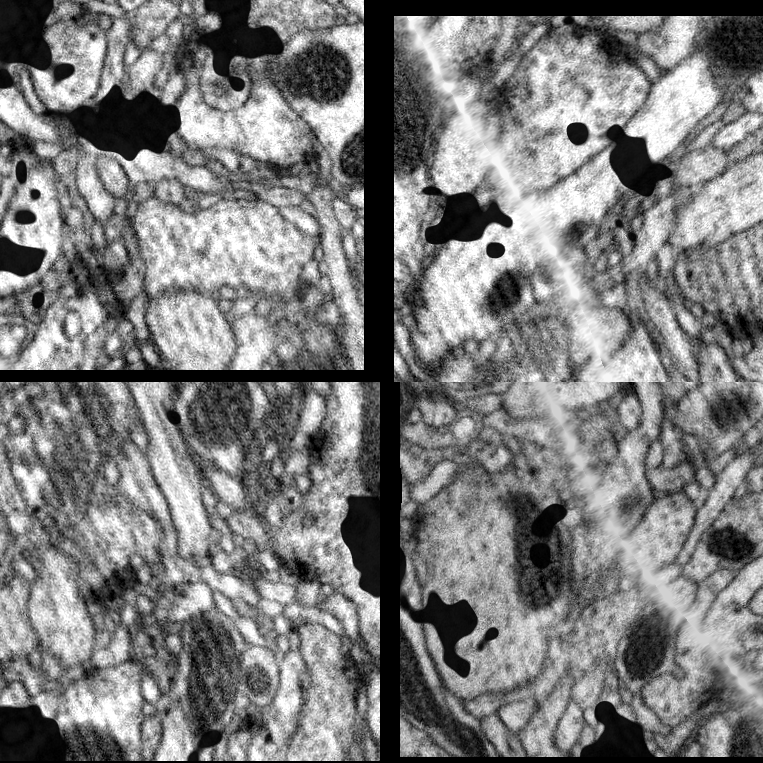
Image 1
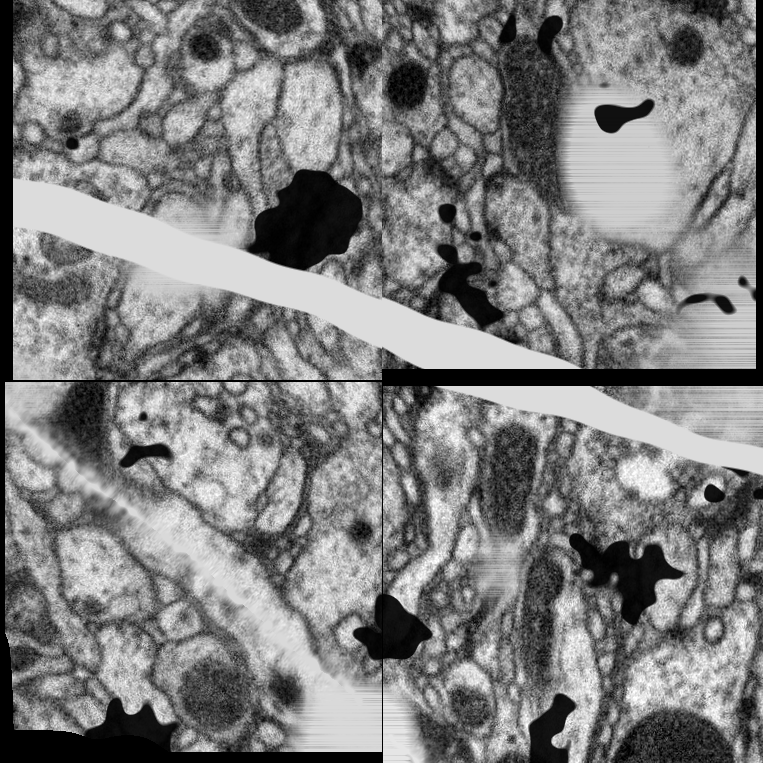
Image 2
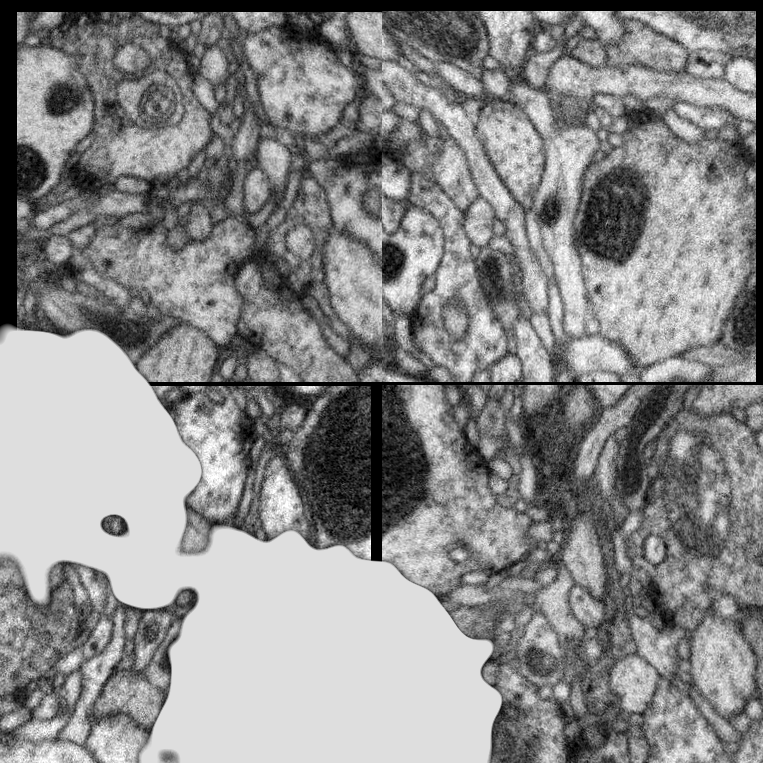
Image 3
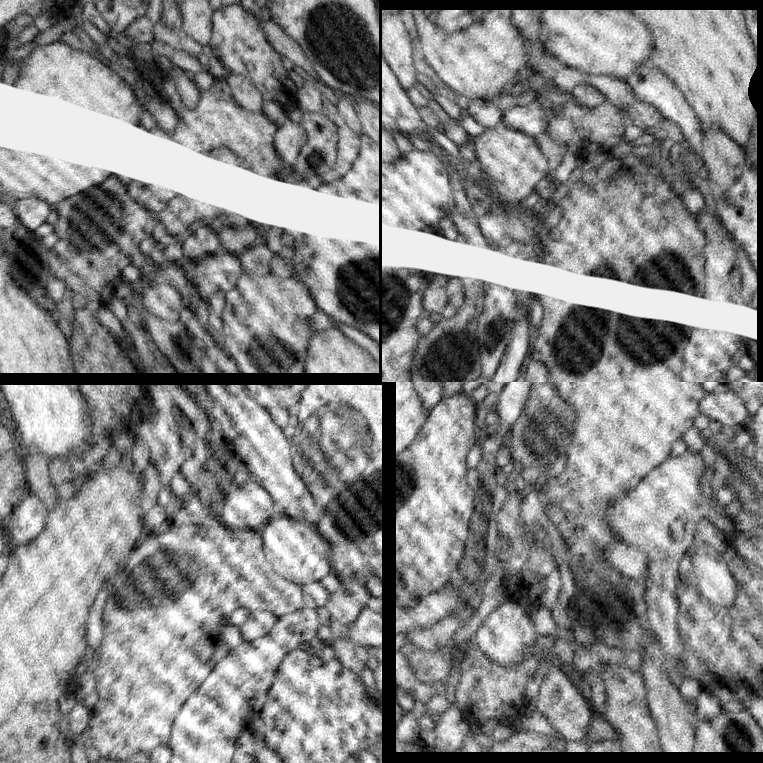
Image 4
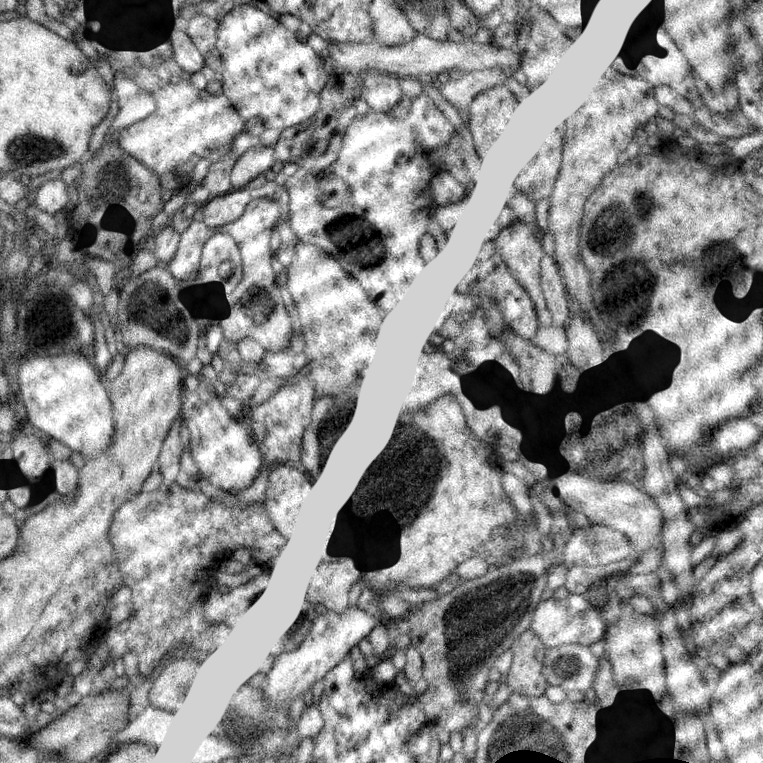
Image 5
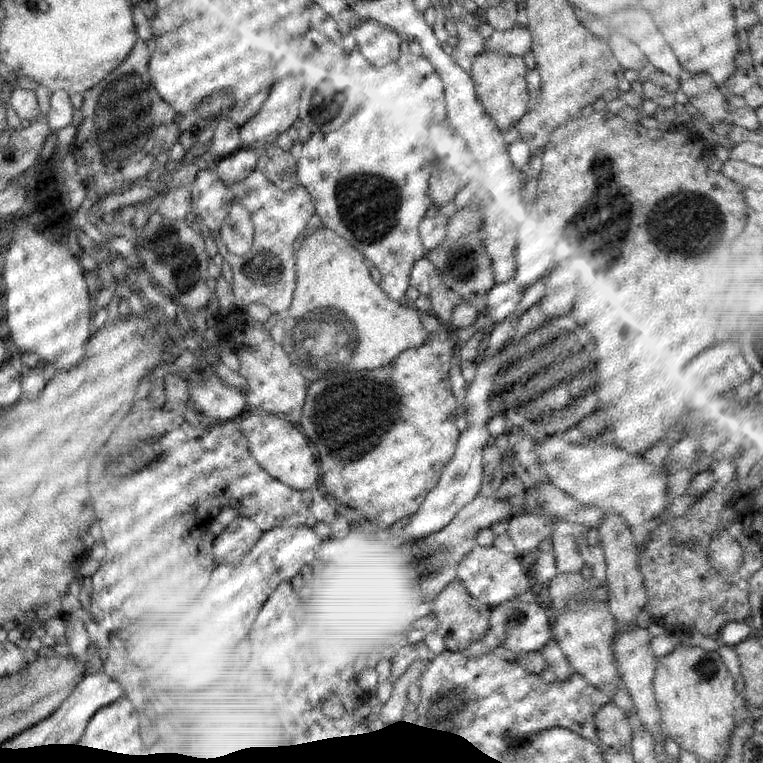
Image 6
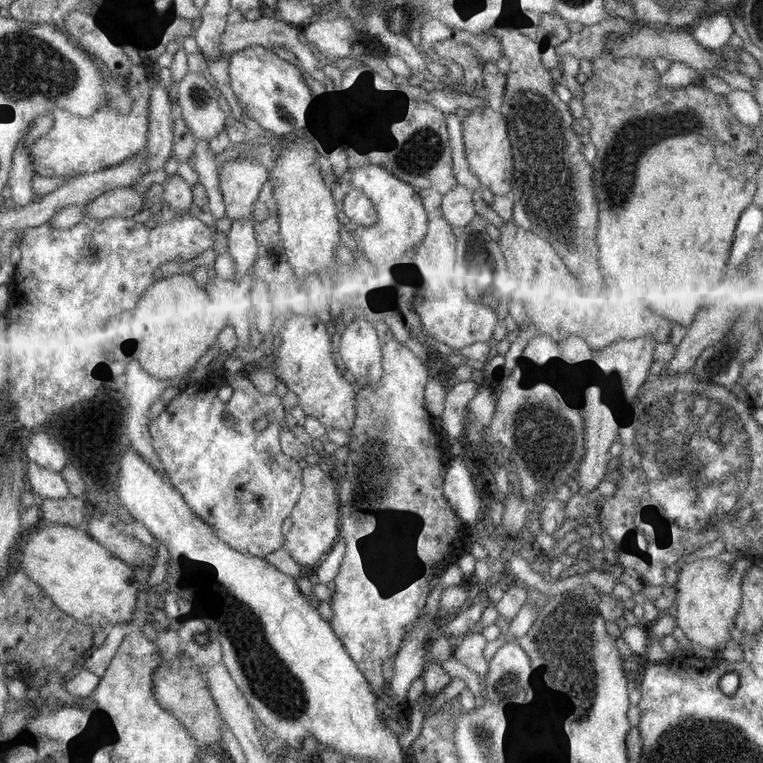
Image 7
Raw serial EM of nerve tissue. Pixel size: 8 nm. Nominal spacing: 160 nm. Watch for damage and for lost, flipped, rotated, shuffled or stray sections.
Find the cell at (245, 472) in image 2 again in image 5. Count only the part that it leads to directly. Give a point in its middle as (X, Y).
(227, 455)

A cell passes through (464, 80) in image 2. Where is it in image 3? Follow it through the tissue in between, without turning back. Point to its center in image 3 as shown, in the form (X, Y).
(514, 148)

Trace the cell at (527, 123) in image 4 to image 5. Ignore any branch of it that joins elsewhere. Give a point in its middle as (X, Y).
(458, 94)

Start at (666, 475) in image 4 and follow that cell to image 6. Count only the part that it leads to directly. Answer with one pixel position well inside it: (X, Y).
(600, 477)

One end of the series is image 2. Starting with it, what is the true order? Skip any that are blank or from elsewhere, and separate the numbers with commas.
2, 7, 1, 3, 5, 6, 4

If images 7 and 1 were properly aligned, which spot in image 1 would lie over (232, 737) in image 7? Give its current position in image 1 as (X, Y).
(543, 367)

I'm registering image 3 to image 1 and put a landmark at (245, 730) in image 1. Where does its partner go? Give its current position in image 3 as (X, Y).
(537, 718)

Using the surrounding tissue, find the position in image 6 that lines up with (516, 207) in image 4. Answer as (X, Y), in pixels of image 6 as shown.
(510, 128)

